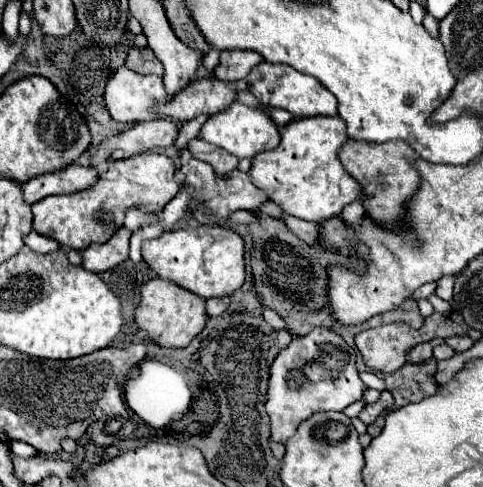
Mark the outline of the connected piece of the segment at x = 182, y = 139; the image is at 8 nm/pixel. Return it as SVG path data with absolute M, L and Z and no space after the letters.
M201 114L195 117L195 119L183 124L179 131L179 136L175 142L175 147L178 151L181 151L185 147L189 140L196 138L200 132L200 129L209 118L209 115Z

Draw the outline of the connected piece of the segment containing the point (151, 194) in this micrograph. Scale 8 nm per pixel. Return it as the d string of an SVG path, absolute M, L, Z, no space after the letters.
M141 153L121 161L109 161L109 169L99 175L99 181L73 195L53 195L33 205L33 231L55 239L61 247L75 251L89 243L105 243L121 225L127 207L137 207L143 213L159 213L181 189L173 179L175 165L169 157L157 153Z

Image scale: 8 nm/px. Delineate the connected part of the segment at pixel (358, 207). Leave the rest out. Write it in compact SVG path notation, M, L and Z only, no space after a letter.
M357 199L357 201L353 201L353 205L347 205L347 207L341 211L341 217L343 217L347 223L351 223L351 225L361 223L361 219L363 219L363 215L365 215L361 201L363 201L363 199Z

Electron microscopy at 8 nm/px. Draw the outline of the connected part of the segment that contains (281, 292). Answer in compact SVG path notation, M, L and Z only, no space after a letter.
M253 211L257 215L257 221L249 225L251 237L255 239L255 249L257 253L251 253L251 269L255 275L255 287L257 291L263 295L265 303L277 311L283 321L287 323L287 327L297 333L297 335L307 335L309 331L313 331L315 327L327 327L333 329L337 335L341 335L347 345L355 347L353 337L369 327L377 327L377 325L387 325L387 323L407 323L409 327L421 327L423 325L423 317L419 313L417 301L413 303L405 303L405 309L401 307L399 311L389 311L377 317L371 317L369 321L365 321L363 325L355 325L355 327L343 327L341 323L337 323L329 313L327 313L327 279L325 279L325 271L331 263L345 263L345 257L341 259L341 255L335 255L331 251L317 251L311 245L307 245L305 241L297 239L279 219L267 217L259 211Z

